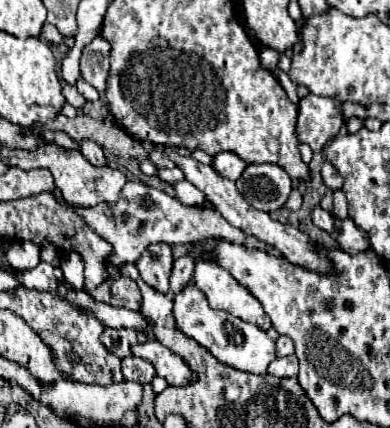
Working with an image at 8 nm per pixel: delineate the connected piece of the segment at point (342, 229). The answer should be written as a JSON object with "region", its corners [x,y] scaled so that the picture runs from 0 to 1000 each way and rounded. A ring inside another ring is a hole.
{"region":[[[856,507],[856,540],[851,540],[851,554],[867,563],[867,572],[892,586],[892,591],[918,591],[918,586],[933,586],[938,577],[949,577],[949,563],[944,563],[944,549],[913,530],[913,521],[887,507],[887,512],[872,512],[872,507]]]}

